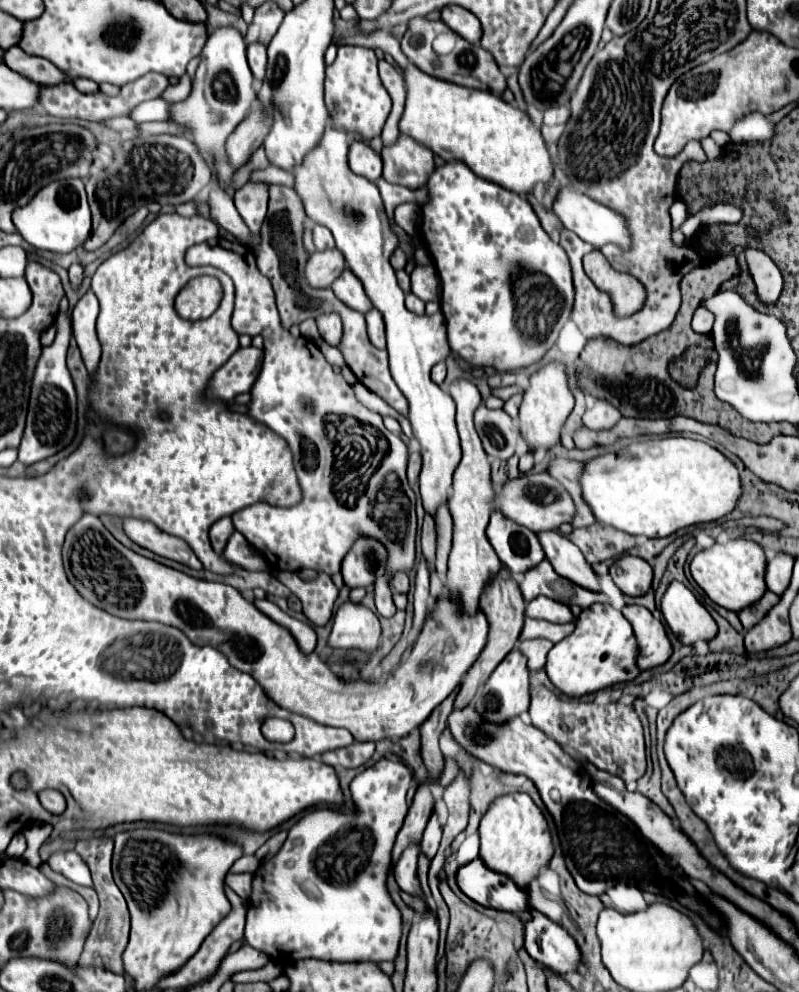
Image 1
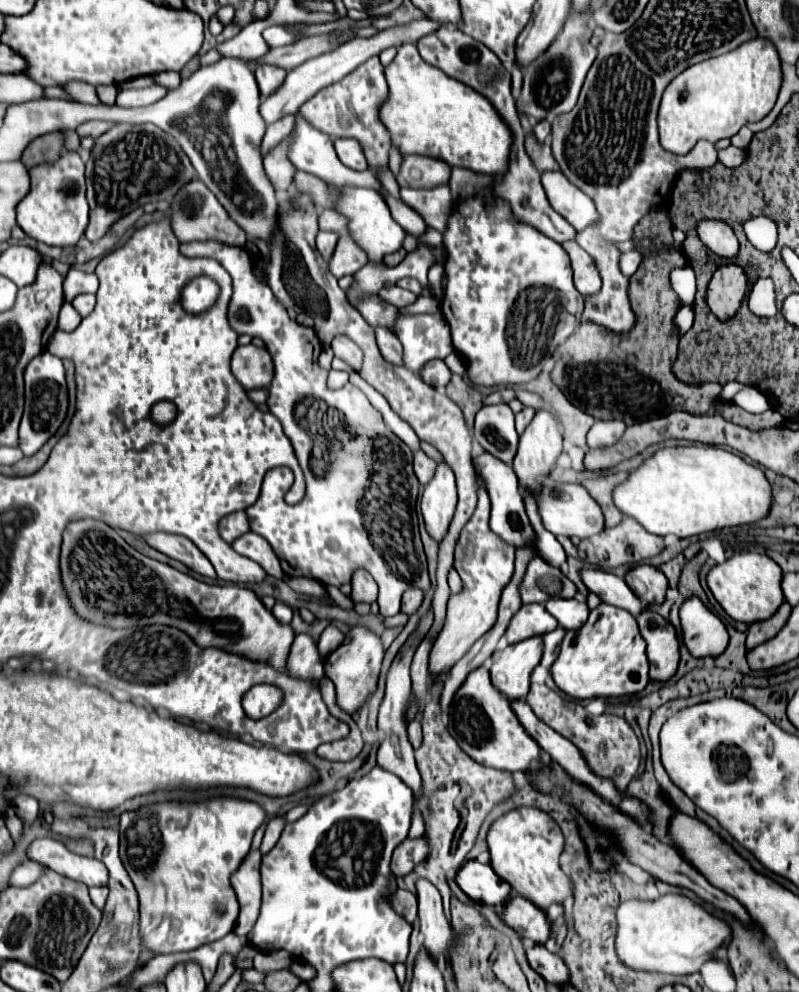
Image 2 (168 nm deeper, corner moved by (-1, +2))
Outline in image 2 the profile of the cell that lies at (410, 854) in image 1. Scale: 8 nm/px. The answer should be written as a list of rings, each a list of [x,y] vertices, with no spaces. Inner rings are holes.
[[[418,878],[416,896],[418,896],[418,918],[420,918],[420,932],[424,936],[424,948],[430,950],[434,958],[438,954],[448,954],[454,936],[442,912],[440,892],[426,878]]]

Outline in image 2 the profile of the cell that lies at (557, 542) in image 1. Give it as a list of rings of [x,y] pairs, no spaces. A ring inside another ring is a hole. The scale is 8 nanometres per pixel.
[[[582,568],[580,578],[586,584],[586,588],[594,592],[602,602],[626,608],[630,614],[638,614],[638,610],[642,610],[640,600],[634,596],[634,592],[626,586],[622,578],[600,568]]]

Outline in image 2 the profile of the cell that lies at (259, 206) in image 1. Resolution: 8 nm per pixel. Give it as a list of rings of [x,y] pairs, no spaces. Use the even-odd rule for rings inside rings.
[[[286,138],[282,144],[278,144],[266,158],[264,158],[264,170],[268,180],[272,182],[274,190],[288,190],[292,184],[292,176],[294,176],[294,166],[290,164],[290,160],[286,158],[286,142],[290,142],[290,138]]]

